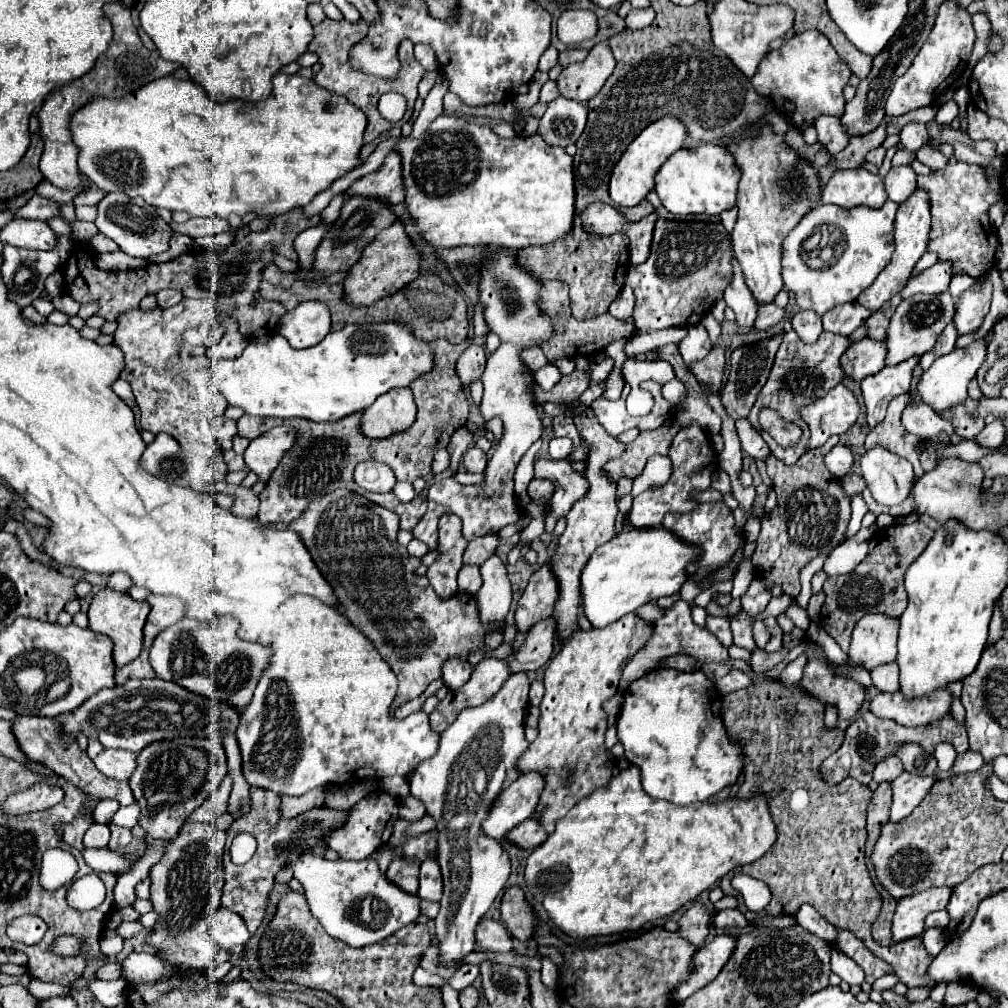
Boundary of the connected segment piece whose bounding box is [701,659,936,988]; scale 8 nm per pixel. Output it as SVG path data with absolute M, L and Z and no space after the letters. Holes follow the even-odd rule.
M730 659L724 664L704 663L701 667L712 680L721 679L733 668L743 670L750 679L753 678L748 688L722 698L724 724L728 726L732 740L738 740L744 750L744 784L740 786L738 796L754 798L754 794L766 794L764 798L778 836L760 860L748 866L738 866L726 874L720 882L722 892L734 896L740 904L738 910L752 920L756 914L748 912L742 896L732 888L730 880L738 872L762 880L772 892L772 900L764 908L764 914L796 914L798 906L808 902L830 924L854 932L868 950L894 968L900 982L908 988L934 988L936 982L928 976L932 956L926 952L922 937L903 940L890 948L880 946L870 938L870 926L874 918L878 918L882 902L866 868L866 856L862 854L862 846L866 842L866 806L872 798L872 790L852 778L846 778L838 786L826 786L826 782L818 778L818 766L842 746L844 732L838 728L822 730L822 702L806 698L800 690L796 690L796 686L788 688L778 680L758 680L743 660ZM796 790L806 790L806 800L792 798Z

